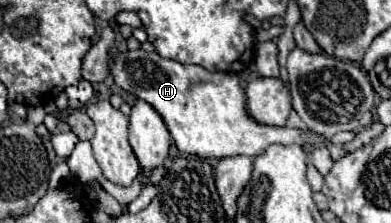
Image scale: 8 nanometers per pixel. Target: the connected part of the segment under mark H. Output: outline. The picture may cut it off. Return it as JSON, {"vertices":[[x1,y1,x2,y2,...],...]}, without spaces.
{"vertices":[[143,49,111,55,109,69,121,91,129,93,135,101,149,103,161,115,177,149,185,155,195,155,199,159,223,159,233,155,255,157,273,143,297,143,307,151,323,143,317,133,305,135,299,129,255,123,245,111,245,91,235,73,211,73,199,65,183,65]]}

